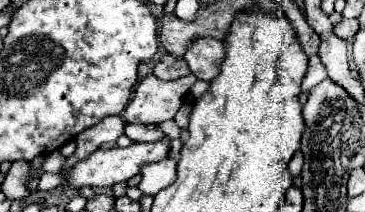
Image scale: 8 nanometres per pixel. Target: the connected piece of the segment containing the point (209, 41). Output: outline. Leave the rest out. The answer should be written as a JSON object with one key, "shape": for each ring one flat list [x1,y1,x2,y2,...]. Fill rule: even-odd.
{"shape":[[205,36,205,38,195,38,189,44,189,48,183,54,183,60,187,62,191,74,195,74,199,80,211,82,217,76,223,56,225,56,223,42]]}

